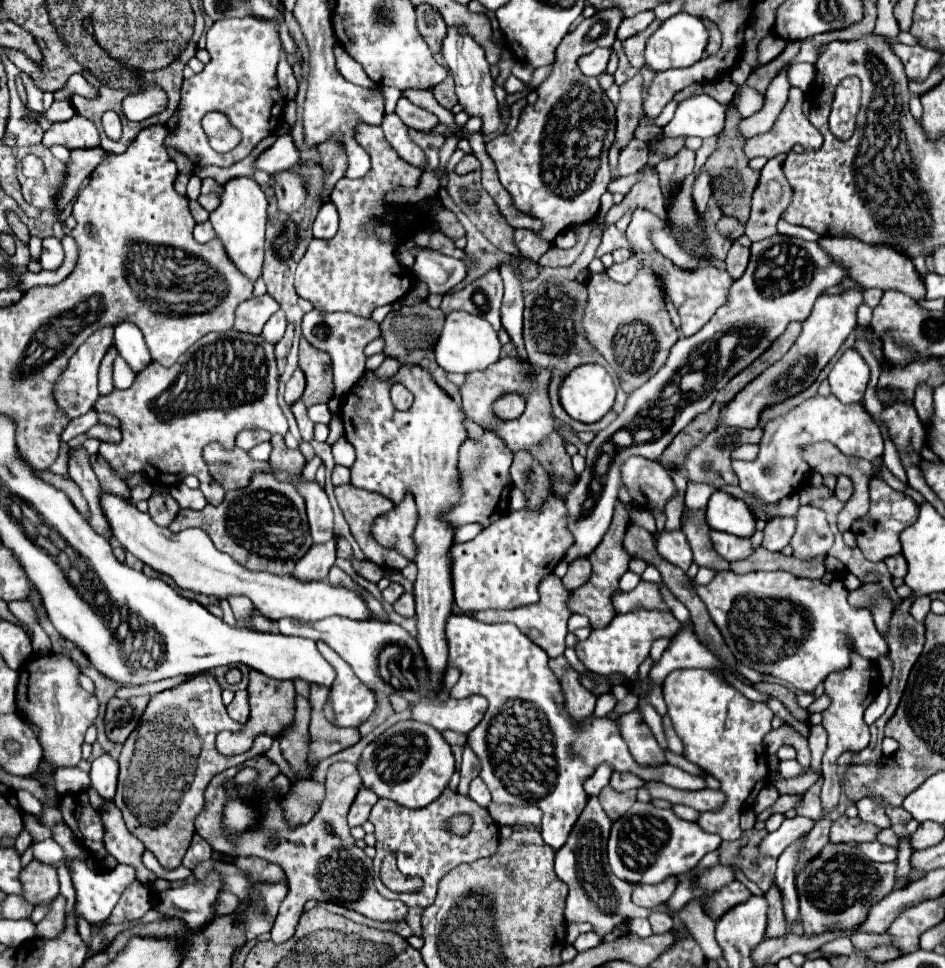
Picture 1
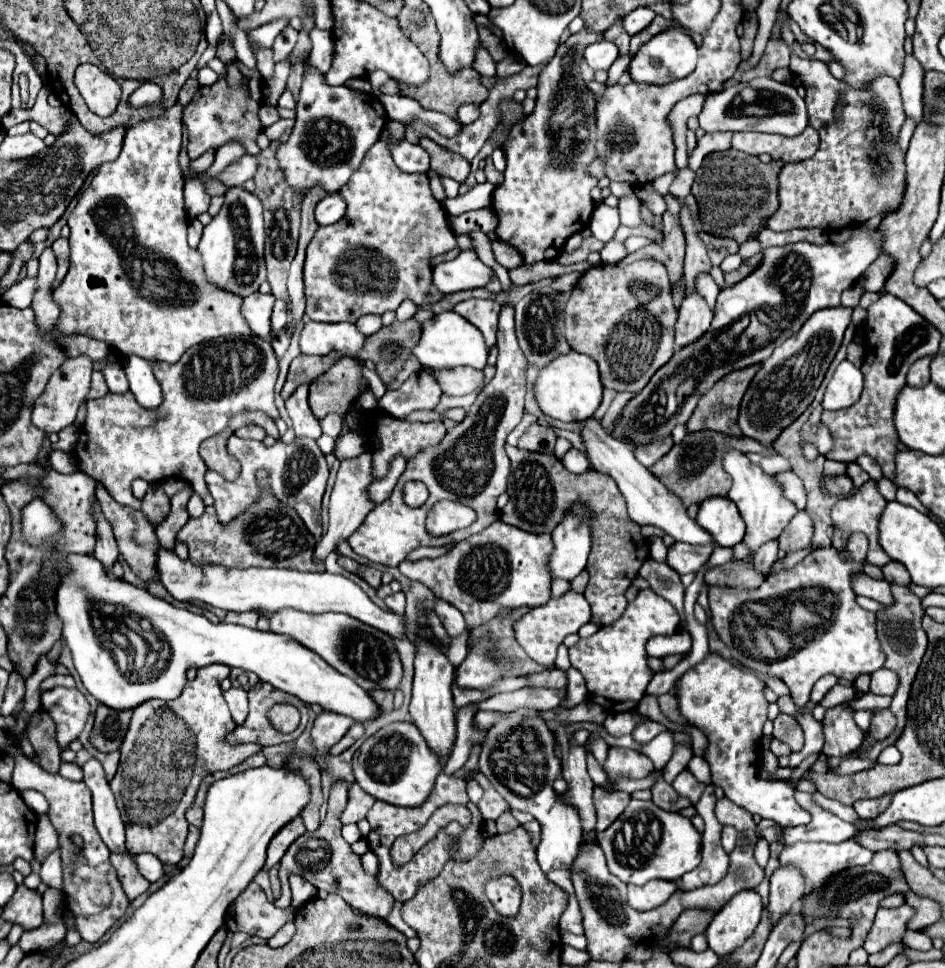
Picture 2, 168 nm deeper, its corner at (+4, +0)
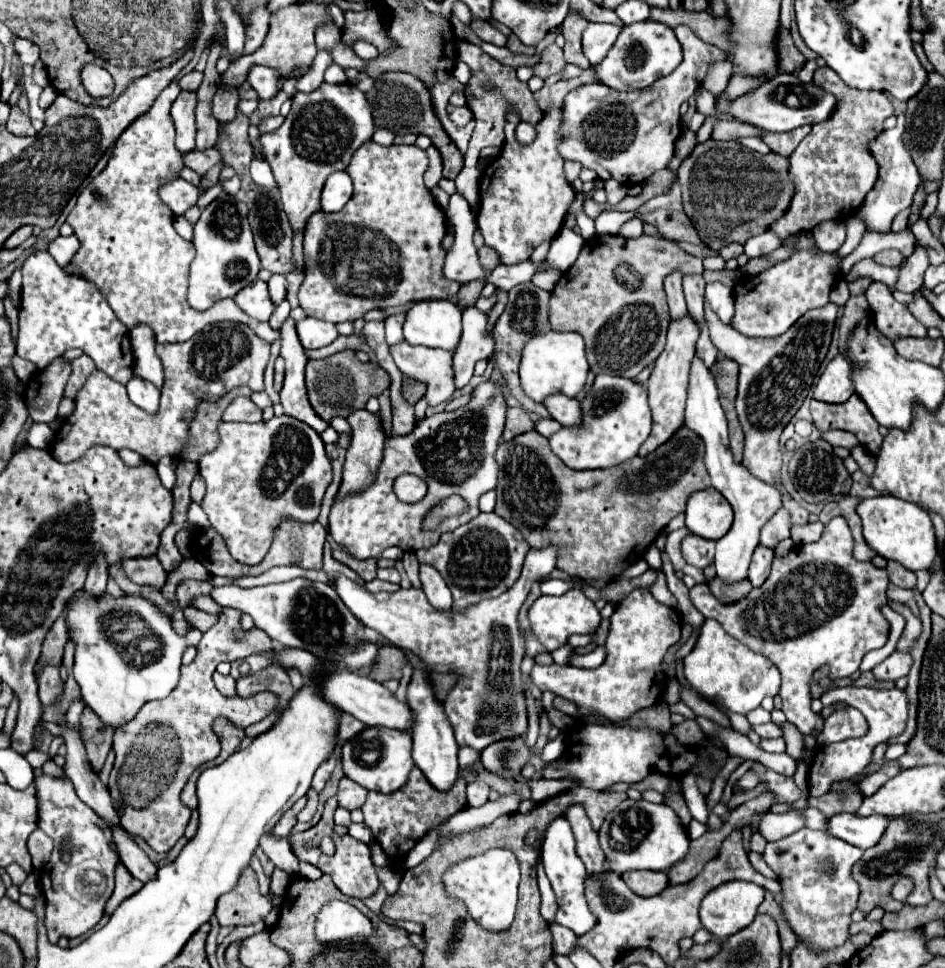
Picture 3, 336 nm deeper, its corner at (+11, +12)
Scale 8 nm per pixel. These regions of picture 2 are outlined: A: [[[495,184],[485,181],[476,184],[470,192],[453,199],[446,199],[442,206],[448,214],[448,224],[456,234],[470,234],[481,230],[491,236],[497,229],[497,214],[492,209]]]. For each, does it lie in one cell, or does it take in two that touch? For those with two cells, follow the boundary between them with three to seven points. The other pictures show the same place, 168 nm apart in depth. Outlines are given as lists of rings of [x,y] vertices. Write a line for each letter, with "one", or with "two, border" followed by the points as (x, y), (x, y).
A: two, border (491, 207), (487, 206), (467, 210), (460, 214), (448, 215)

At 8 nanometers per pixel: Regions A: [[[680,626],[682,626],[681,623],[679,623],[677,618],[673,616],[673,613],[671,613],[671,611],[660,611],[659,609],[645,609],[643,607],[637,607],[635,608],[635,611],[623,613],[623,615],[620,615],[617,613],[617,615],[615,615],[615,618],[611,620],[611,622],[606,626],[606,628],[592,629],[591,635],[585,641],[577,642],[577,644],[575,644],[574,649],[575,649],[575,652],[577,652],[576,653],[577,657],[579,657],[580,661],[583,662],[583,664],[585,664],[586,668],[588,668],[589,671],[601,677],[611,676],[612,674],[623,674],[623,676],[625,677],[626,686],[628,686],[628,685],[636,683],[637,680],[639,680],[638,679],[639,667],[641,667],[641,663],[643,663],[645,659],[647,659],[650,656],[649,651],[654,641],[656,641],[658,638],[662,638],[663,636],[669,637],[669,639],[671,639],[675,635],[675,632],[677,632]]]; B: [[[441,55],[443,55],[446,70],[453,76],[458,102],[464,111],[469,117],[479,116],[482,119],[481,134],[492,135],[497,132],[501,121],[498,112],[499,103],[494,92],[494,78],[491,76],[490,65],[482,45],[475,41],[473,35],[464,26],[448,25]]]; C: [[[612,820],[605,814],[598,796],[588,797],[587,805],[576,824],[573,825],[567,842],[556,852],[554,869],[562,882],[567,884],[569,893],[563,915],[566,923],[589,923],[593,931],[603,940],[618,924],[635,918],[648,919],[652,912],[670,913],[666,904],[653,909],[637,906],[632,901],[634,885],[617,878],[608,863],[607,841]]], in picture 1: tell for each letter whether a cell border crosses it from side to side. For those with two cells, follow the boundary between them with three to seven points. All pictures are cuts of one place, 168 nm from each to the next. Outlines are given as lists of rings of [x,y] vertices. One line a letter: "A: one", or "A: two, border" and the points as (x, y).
A: one
B: one
C: one

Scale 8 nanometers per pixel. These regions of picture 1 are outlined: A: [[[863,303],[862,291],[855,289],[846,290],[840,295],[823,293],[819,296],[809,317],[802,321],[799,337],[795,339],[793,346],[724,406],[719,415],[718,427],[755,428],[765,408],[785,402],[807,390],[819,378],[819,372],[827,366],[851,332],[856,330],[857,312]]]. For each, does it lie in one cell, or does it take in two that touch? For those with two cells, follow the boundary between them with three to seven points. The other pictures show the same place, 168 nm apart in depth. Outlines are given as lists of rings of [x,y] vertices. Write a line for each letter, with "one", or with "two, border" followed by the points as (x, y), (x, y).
A: one

